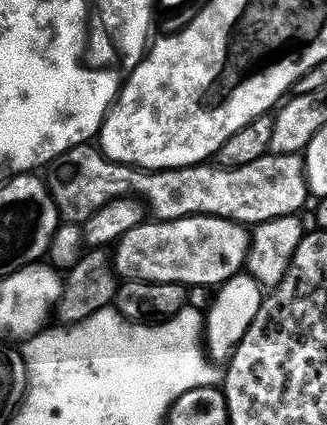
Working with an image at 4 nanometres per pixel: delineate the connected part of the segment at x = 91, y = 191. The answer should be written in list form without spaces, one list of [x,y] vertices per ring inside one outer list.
[[[101,153],[73,159],[59,162],[58,172],[48,179],[50,195],[58,207],[59,216],[65,222],[67,219],[70,223],[85,225],[99,209],[113,199],[132,197],[136,194],[145,200],[153,218],[158,221],[186,219],[189,215],[212,215],[214,165],[181,167],[175,171],[144,171],[112,163]]]

